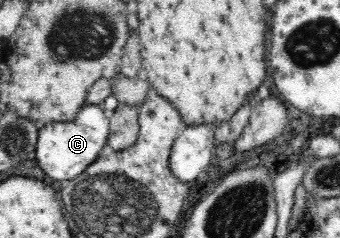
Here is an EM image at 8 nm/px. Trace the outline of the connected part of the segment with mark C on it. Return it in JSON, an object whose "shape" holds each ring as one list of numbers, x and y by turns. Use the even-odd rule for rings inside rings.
{"shape":[[85,104,69,122,49,121,40,125,36,142,38,167,53,180,68,181,83,173,107,149,110,122,103,106]]}

